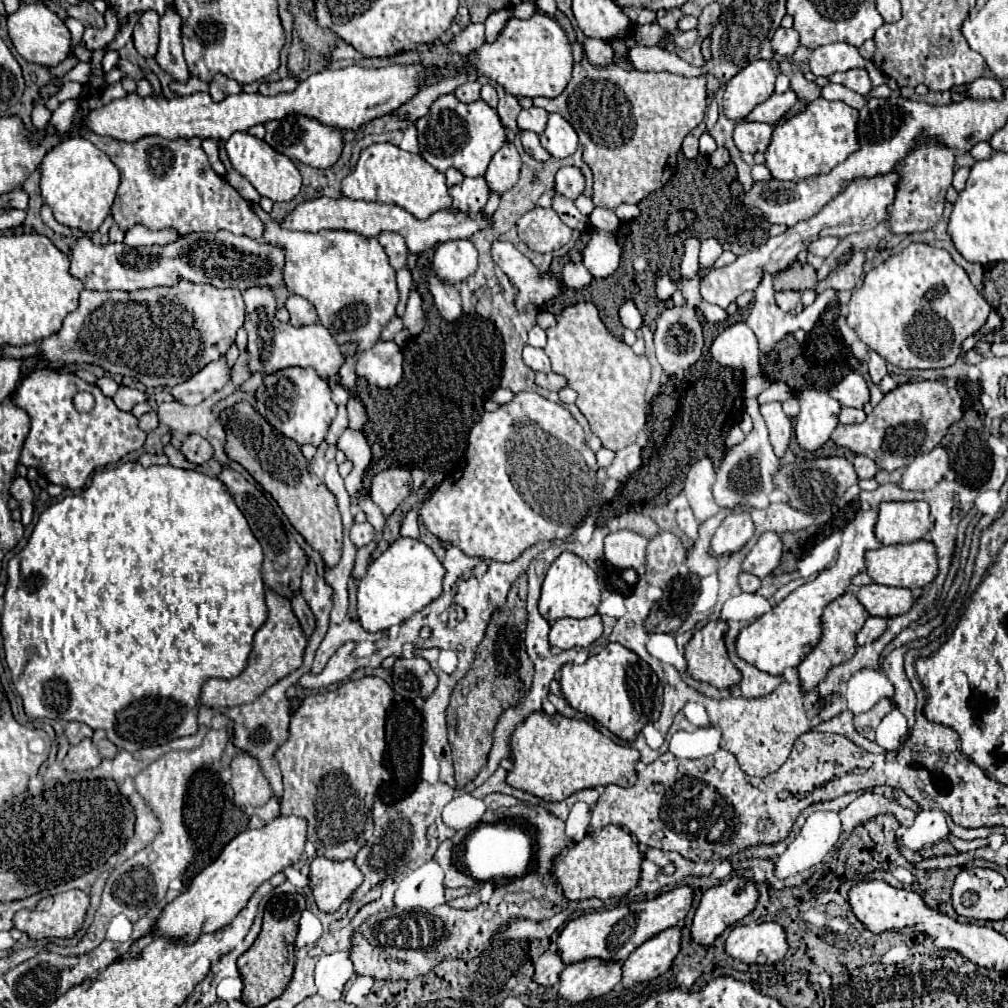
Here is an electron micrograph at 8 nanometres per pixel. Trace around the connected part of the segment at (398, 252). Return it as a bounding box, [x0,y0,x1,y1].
[377,232,407,270]

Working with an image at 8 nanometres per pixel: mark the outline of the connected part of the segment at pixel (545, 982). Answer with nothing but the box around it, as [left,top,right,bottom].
[533,950,565,986]

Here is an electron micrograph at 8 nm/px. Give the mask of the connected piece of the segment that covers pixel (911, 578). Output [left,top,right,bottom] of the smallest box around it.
[863,540,937,590]

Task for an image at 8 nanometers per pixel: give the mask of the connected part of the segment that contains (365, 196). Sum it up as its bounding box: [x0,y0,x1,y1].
[341,144,453,220]

